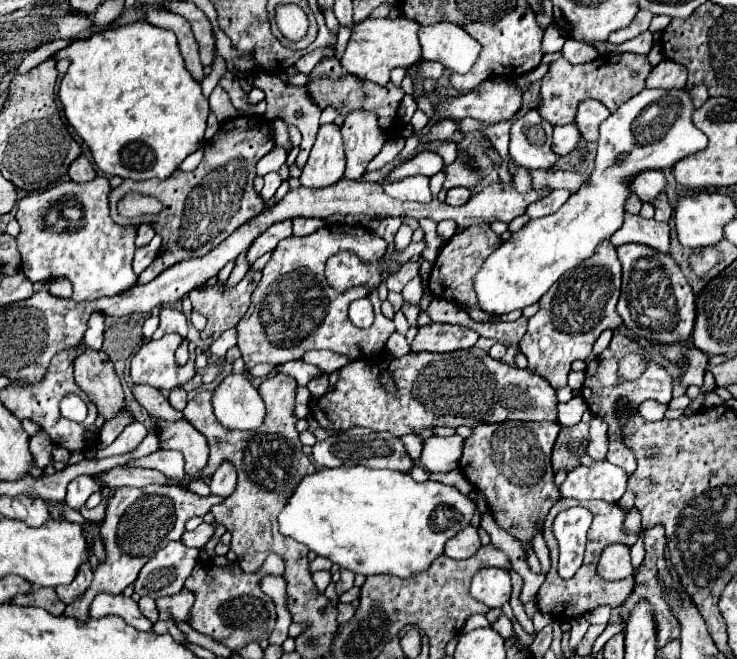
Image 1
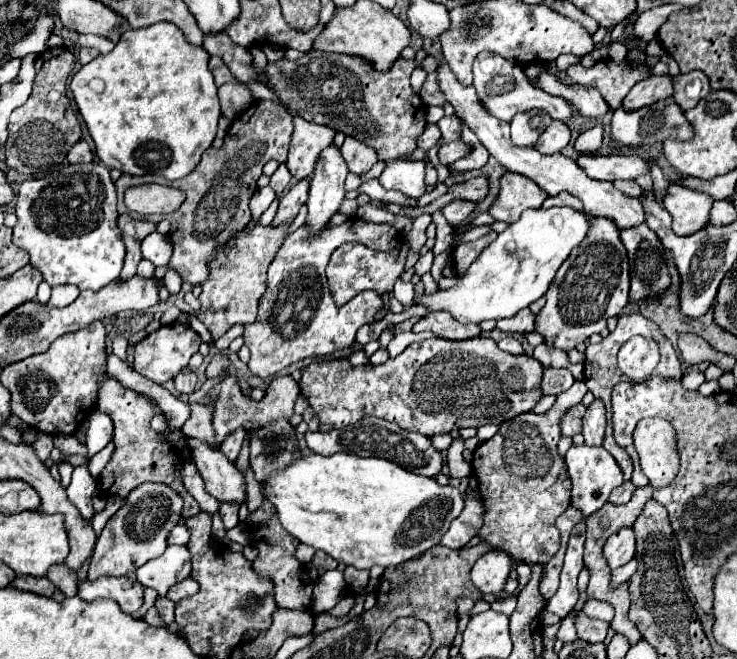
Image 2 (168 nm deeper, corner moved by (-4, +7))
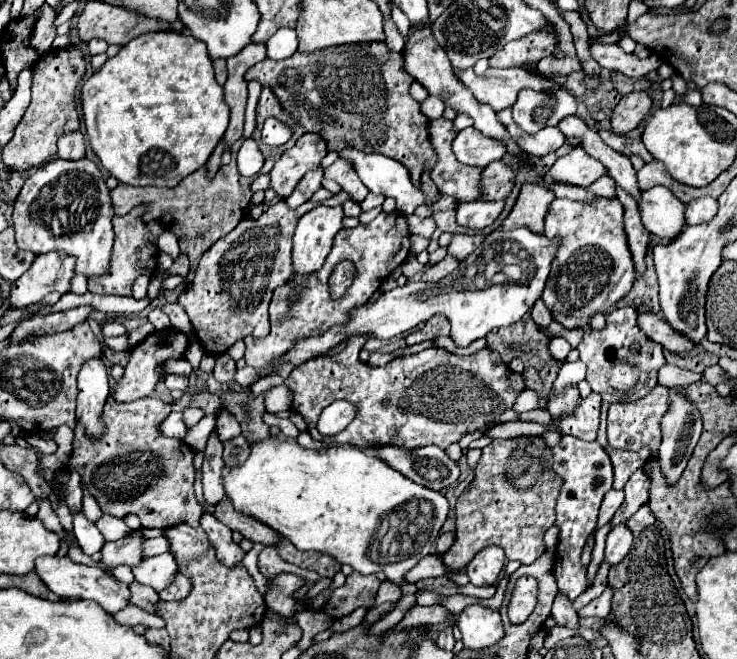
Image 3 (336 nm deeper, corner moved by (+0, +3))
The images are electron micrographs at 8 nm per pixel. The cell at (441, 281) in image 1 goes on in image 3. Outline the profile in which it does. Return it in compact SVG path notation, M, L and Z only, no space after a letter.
M453 235L447 253L457 257L459 261L463 261L467 255L471 255L481 243L483 243L483 235Z

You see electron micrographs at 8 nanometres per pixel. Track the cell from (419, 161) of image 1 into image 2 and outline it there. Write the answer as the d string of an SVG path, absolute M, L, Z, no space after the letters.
M459 139L459 141L447 143L447 145L443 145L443 147L439 149L439 161L441 161L441 165L449 165L449 163L457 161L459 157L467 155L469 151L471 151L471 147Z

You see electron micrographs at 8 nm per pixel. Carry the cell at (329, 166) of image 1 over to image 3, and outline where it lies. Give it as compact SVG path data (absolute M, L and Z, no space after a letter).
M319 205L305 213L293 235L293 271L299 275L319 271L333 247L337 231L343 229L343 209Z

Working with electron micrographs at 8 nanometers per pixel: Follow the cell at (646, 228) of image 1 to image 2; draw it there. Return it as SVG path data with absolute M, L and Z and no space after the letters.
M443 61L437 69L439 73L439 85L441 85L441 91L445 93L447 101L455 107L455 115L461 117L479 137L479 141L483 143L483 147L511 173L519 173L519 175L525 175L529 179L533 179L543 191L547 191L547 195L557 195L561 191L569 191L573 193L575 197L579 197L583 201L583 207L585 211L597 215L597 217L607 217L611 219L617 229L629 229L629 227L637 227L641 223L645 223L645 211L643 211L643 205L639 199L633 199L629 195L621 195L621 191L617 191L613 187L611 181L595 181L595 179L589 179L585 175L585 171L581 171L581 167L577 167L577 161L575 159L569 159L561 153L553 153L553 155L543 155L539 153L537 149L527 149L527 147L517 147L511 143L511 137L509 137L509 123L507 121L499 121L497 117L493 117L491 113L485 111L485 107L479 103L477 95L475 95L475 87L469 85L469 87L463 87L455 77L453 73L449 71L447 63Z

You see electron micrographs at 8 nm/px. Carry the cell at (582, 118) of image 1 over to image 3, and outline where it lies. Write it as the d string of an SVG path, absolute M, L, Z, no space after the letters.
M509 67L509 69L489 69L485 77L477 77L473 69L469 71L455 71L457 77L461 77L461 83L473 91L473 97L481 103L489 103L493 111L501 111L505 107L513 107L517 93L523 87L531 87L535 91L549 91L559 89L553 81L529 75L521 67Z

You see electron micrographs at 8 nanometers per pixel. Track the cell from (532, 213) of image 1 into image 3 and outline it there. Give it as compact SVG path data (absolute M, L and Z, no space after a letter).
M595 197L591 203L577 203L571 199L555 199L545 217L545 235L557 243L557 255L551 263L551 273L545 283L541 299L551 309L553 319L565 329L575 329L581 323L589 323L595 313L605 313L613 307L625 293L629 293L635 279L633 257L629 255L629 243L623 229L623 207L617 197Z

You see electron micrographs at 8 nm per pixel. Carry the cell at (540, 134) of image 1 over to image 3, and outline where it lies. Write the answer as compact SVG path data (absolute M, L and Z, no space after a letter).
M565 87L553 93L523 89L513 105L513 119L525 133L537 133L553 119L565 119L571 113L577 113L577 99Z

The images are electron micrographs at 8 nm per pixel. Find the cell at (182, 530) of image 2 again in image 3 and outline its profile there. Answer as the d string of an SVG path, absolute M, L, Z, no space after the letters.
M155 537L155 539L147 539L145 541L145 557L153 557L153 555L161 555L165 551L169 551L169 541L165 537Z

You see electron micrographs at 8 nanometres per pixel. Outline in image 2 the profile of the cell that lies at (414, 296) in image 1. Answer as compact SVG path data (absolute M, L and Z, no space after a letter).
M431 249L425 254L420 256L416 264L414 265L415 273L422 276L426 272L430 271L434 261L434 255Z

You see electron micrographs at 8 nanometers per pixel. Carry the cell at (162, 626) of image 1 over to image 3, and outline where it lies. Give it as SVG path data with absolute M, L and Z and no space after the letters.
M133 581L133 583L129 585L129 589L131 589L131 599L129 599L129 603L131 603L131 605L137 605L137 607L149 611L149 613L153 613L151 609L153 609L155 603L159 601L159 595L157 595L151 587L145 587L145 585L137 583L137 581Z

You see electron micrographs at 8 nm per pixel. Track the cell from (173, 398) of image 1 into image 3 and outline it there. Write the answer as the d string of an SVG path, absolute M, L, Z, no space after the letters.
M165 375L163 383L167 385L167 389L179 389L179 391L185 391L187 385L189 385L189 379L185 375Z

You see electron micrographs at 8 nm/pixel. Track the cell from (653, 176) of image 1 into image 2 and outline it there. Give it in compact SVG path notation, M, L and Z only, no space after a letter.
M579 155L579 167L591 179L605 179L605 181L619 181L619 179L637 179L651 171L649 163L637 155L611 155L611 157L597 157L597 155Z

